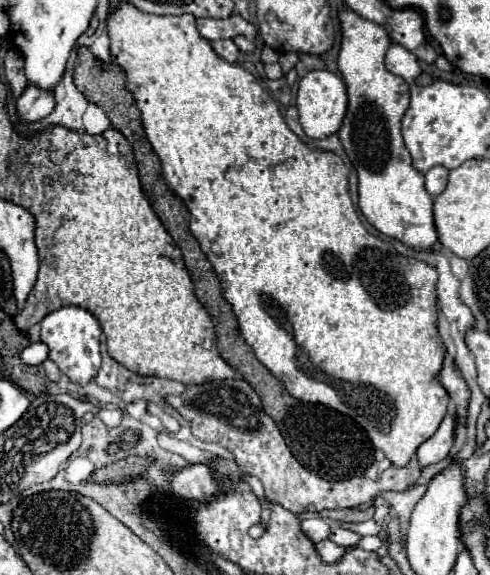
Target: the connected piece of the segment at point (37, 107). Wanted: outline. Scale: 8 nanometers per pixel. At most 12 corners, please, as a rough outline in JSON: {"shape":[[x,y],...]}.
{"shape":[[30,84],[16,102],[22,120],[54,110],[54,92]]}

